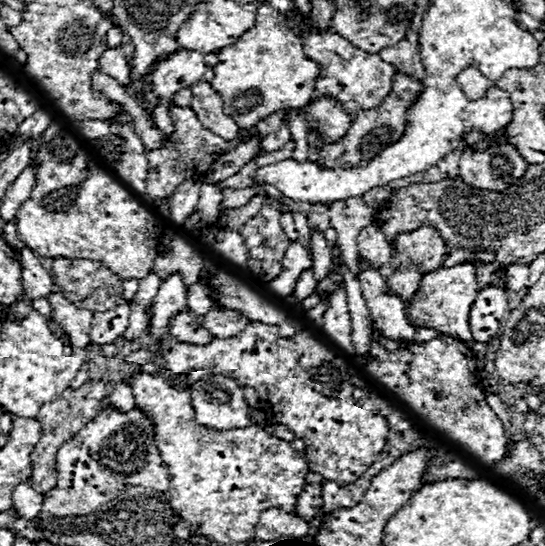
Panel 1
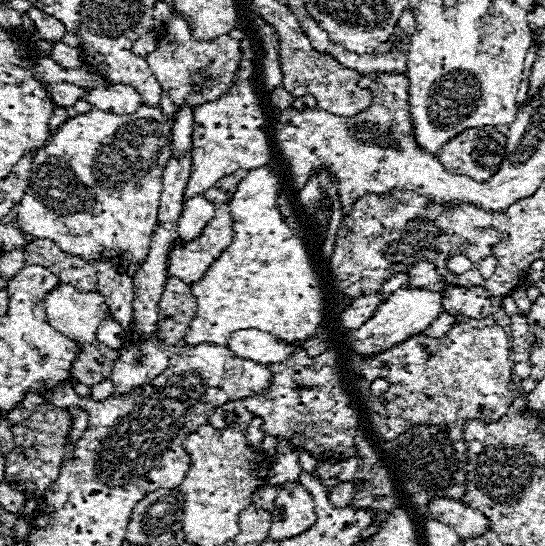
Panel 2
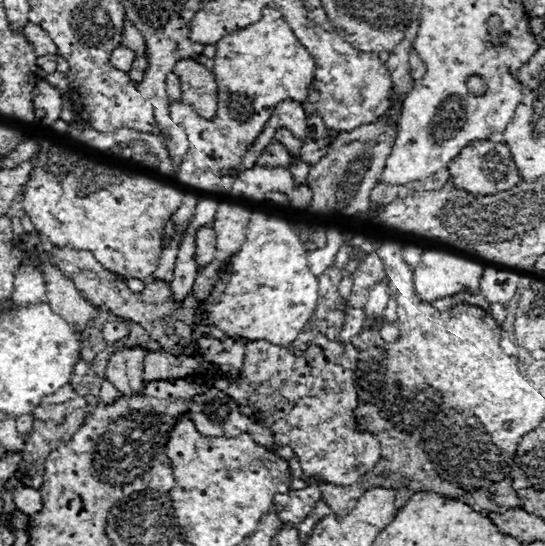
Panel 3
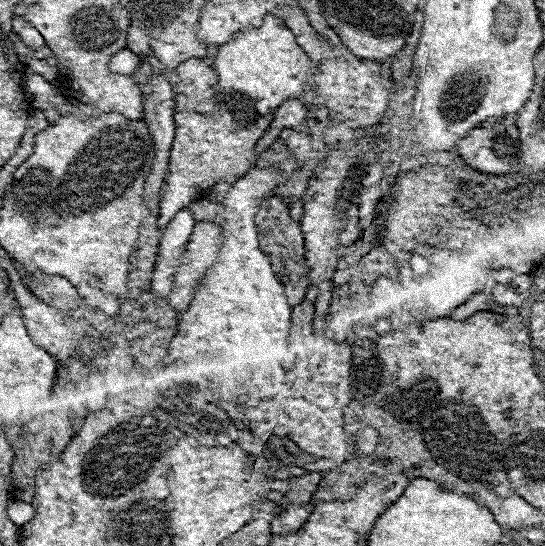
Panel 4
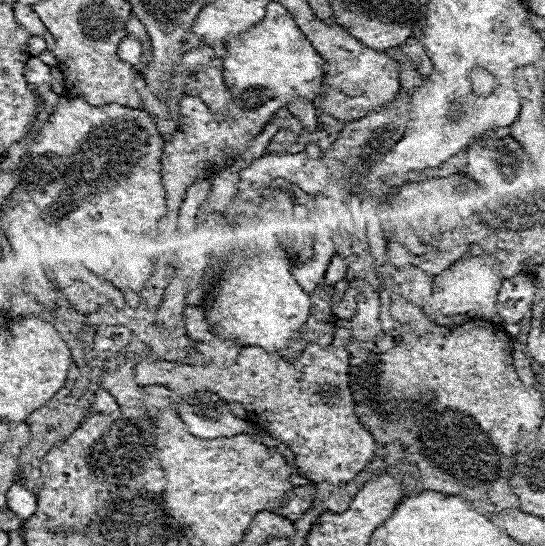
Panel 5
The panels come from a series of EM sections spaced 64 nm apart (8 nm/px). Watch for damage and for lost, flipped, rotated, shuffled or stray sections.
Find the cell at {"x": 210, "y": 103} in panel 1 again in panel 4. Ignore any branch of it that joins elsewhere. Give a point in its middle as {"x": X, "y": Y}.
{"x": 197, "y": 91}

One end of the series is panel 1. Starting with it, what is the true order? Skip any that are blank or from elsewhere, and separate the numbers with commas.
1, 5, 3, 4, 2

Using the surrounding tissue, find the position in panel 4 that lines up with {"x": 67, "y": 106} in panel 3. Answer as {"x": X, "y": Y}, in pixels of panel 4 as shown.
{"x": 55, "y": 91}

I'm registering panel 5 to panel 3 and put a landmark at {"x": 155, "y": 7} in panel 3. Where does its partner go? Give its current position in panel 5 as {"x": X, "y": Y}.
{"x": 161, "y": 3}

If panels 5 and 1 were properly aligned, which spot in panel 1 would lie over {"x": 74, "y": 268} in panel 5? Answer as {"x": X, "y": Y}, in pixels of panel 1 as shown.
{"x": 69, "y": 258}

